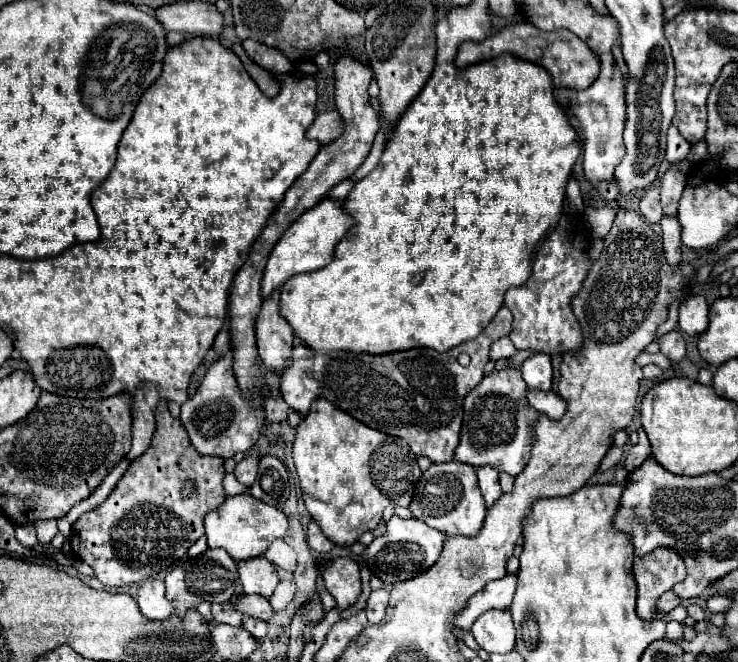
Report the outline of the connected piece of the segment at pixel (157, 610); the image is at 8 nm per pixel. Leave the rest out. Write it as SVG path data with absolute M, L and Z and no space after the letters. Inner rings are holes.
M146 579L140 583L136 597L144 617L152 621L162 621L172 613L172 605L164 597L164 583L160 579Z

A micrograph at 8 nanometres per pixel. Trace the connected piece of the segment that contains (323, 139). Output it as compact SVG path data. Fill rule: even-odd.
M332 109L332 111L322 111L316 115L306 137L326 145L328 141L334 141L340 133L342 133L342 115L336 109Z

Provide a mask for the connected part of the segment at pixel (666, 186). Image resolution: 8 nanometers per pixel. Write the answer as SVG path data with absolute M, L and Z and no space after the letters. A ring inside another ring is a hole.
M668 169L662 177L662 209L664 209L664 217L676 217L678 213L678 201L680 195L684 191L686 185L686 177L674 169Z

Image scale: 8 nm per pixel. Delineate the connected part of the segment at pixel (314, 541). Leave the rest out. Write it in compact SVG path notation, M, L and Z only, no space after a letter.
M310 521L310 525L308 525L308 547L310 547L314 553L318 553L318 555L326 555L326 553L330 553L336 545L334 545L334 541L330 541L330 539L322 533L322 529L318 527L316 521Z

